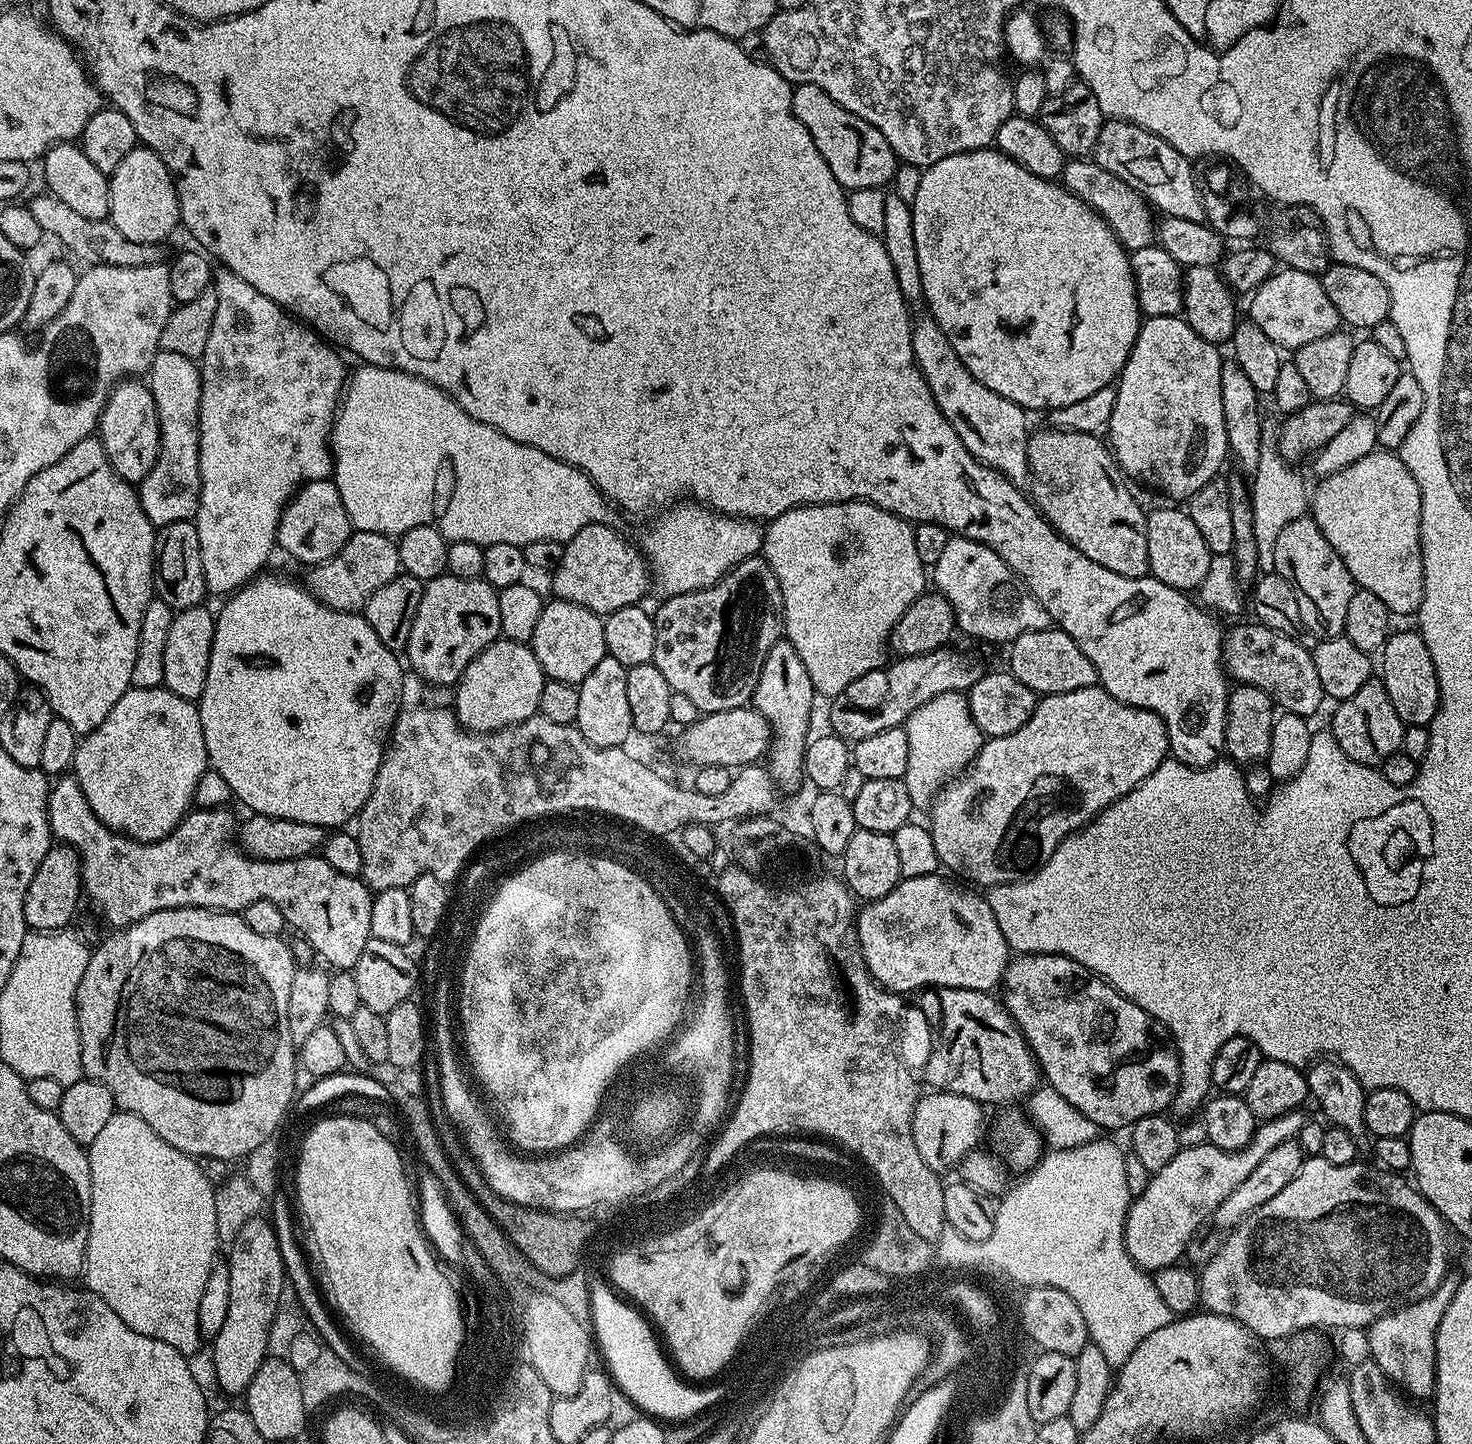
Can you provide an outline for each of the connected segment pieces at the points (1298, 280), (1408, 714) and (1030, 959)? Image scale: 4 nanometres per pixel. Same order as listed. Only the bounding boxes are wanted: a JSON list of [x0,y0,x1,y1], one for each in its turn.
[[1250,267,1342,350],[1382,631,1440,726],[1002,954,1180,1130]]

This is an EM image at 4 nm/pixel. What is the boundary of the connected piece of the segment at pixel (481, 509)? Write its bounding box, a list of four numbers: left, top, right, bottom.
[332,364,609,546]

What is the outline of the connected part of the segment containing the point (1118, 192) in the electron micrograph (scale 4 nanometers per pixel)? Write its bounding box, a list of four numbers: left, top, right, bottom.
[1062,158,1158,253]

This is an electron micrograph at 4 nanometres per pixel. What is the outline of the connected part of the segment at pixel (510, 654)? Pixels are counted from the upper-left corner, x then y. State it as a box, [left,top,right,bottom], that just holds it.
[454,638,545,732]

